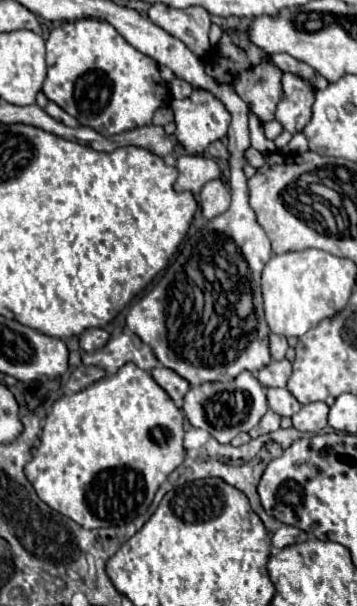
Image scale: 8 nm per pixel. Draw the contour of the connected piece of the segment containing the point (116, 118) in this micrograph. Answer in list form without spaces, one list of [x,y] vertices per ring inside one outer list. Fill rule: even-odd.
[[[81,18],[51,30],[47,38],[47,80],[43,94],[103,136],[115,136],[151,124],[157,108],[169,98],[157,62],[133,48],[109,22]]]

